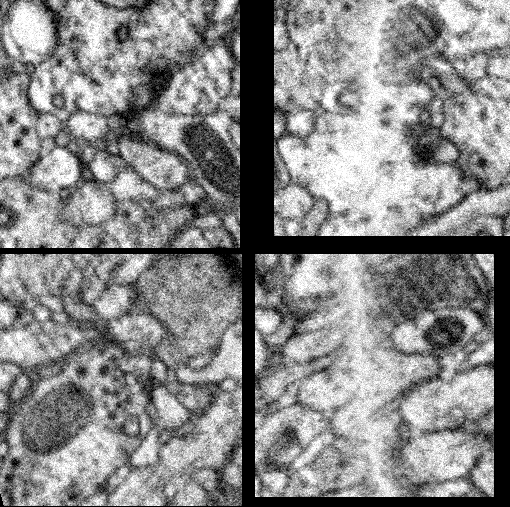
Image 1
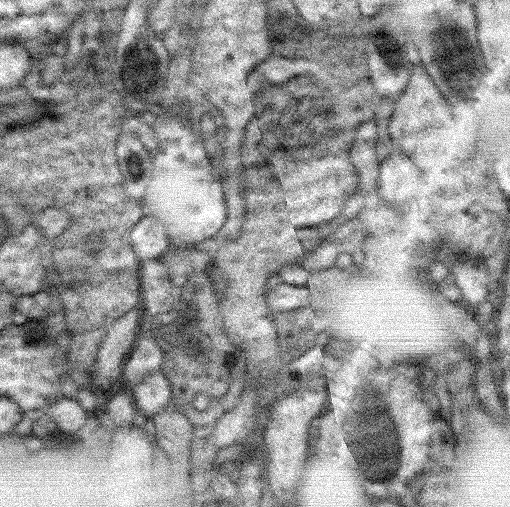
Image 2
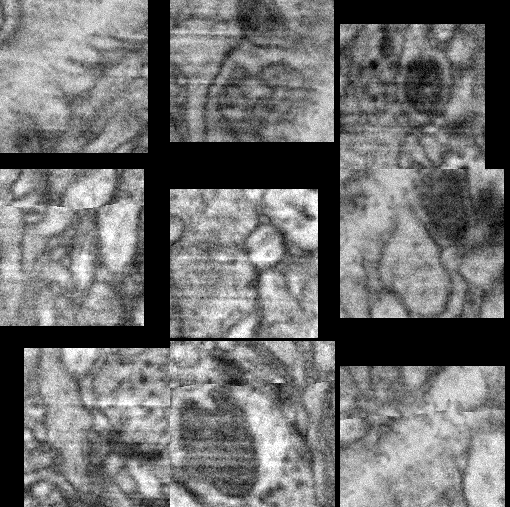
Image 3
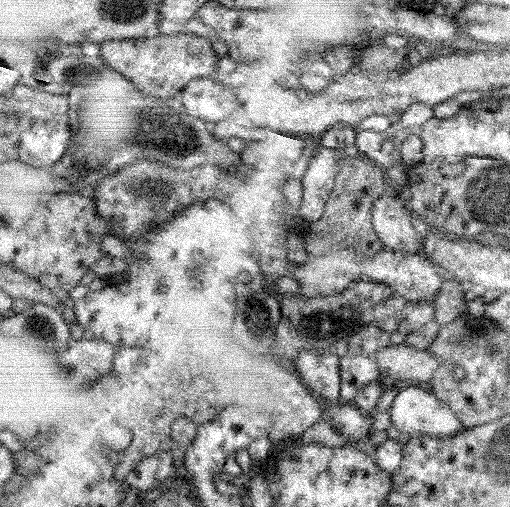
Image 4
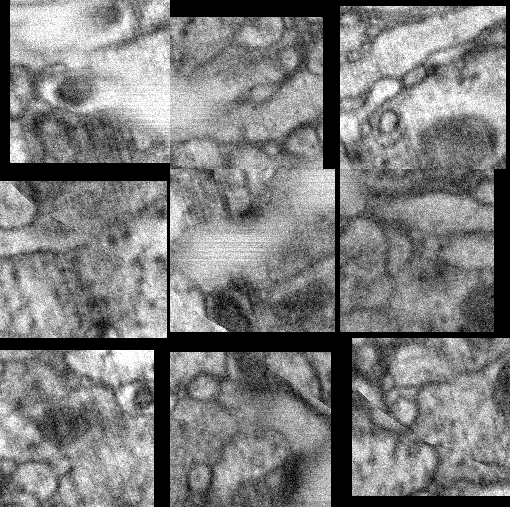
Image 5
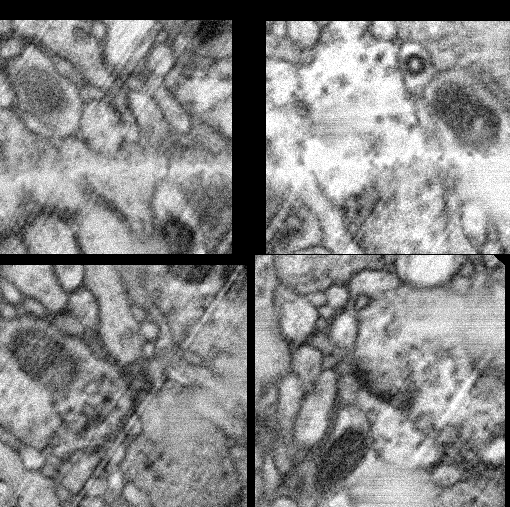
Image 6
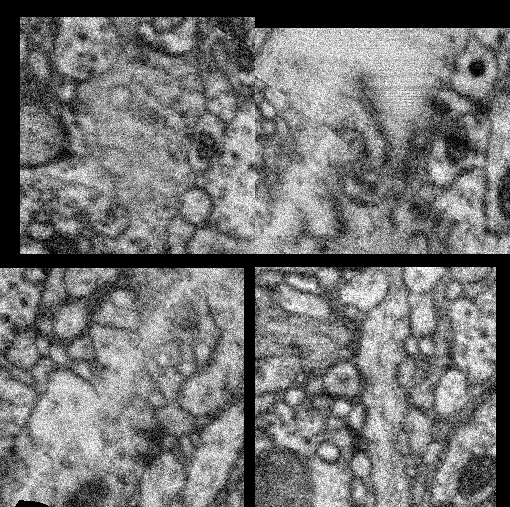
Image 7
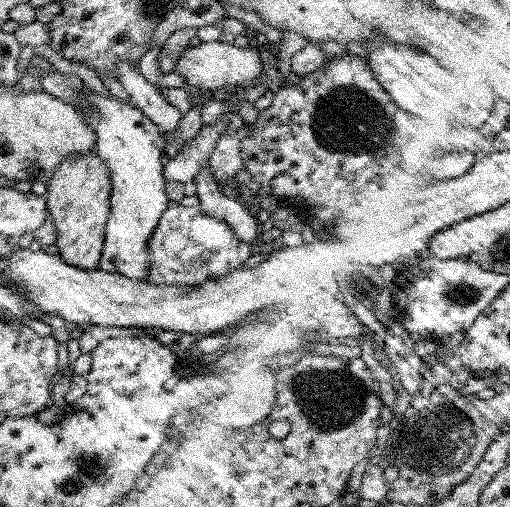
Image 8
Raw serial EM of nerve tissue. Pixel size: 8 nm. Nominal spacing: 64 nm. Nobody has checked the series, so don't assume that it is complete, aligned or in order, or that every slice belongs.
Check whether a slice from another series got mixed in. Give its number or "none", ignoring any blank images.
8

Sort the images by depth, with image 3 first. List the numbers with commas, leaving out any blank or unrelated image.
3, 2, 7, 4, 5, 1, 6

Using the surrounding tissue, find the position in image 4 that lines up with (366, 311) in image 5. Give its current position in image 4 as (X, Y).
(404, 348)

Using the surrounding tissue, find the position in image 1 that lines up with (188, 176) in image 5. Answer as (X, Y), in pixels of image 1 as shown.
(305, 301)

